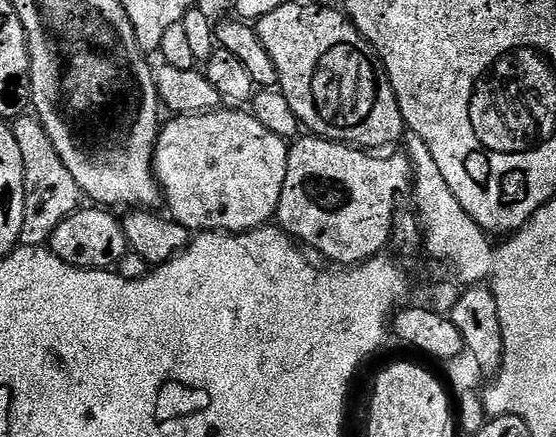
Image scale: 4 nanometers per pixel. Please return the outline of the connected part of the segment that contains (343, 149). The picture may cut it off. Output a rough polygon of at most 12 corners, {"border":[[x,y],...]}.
{"border":[[296,137],[278,225],[343,268],[380,257],[410,158]]}

